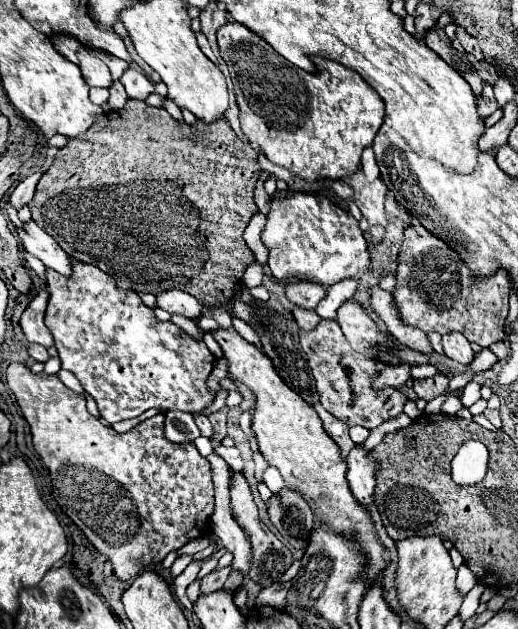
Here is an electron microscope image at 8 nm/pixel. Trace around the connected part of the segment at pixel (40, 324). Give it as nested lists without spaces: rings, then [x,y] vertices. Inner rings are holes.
[[[41,289],[37,293],[37,297],[29,303],[29,307],[21,315],[21,327],[23,327],[23,333],[25,333],[27,341],[29,343],[39,343],[43,347],[53,345],[53,335],[43,321],[45,309],[47,309],[47,299],[49,299],[47,289]]]

